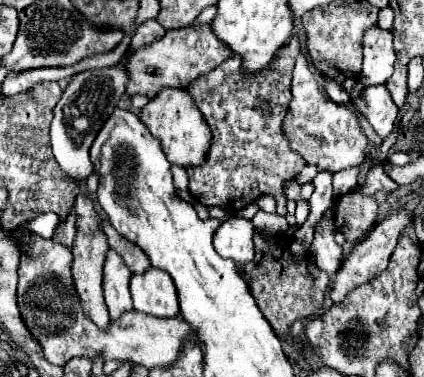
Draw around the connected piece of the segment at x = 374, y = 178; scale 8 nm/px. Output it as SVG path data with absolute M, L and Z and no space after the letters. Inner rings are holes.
M372 158L372 168L370 168L370 172L368 172L368 176L366 176L366 182L364 182L358 190L360 190L362 194L366 194L366 196L372 196L372 194L378 192L378 190L392 192L392 190L396 190L396 182L384 172L382 162L380 162L378 158Z

